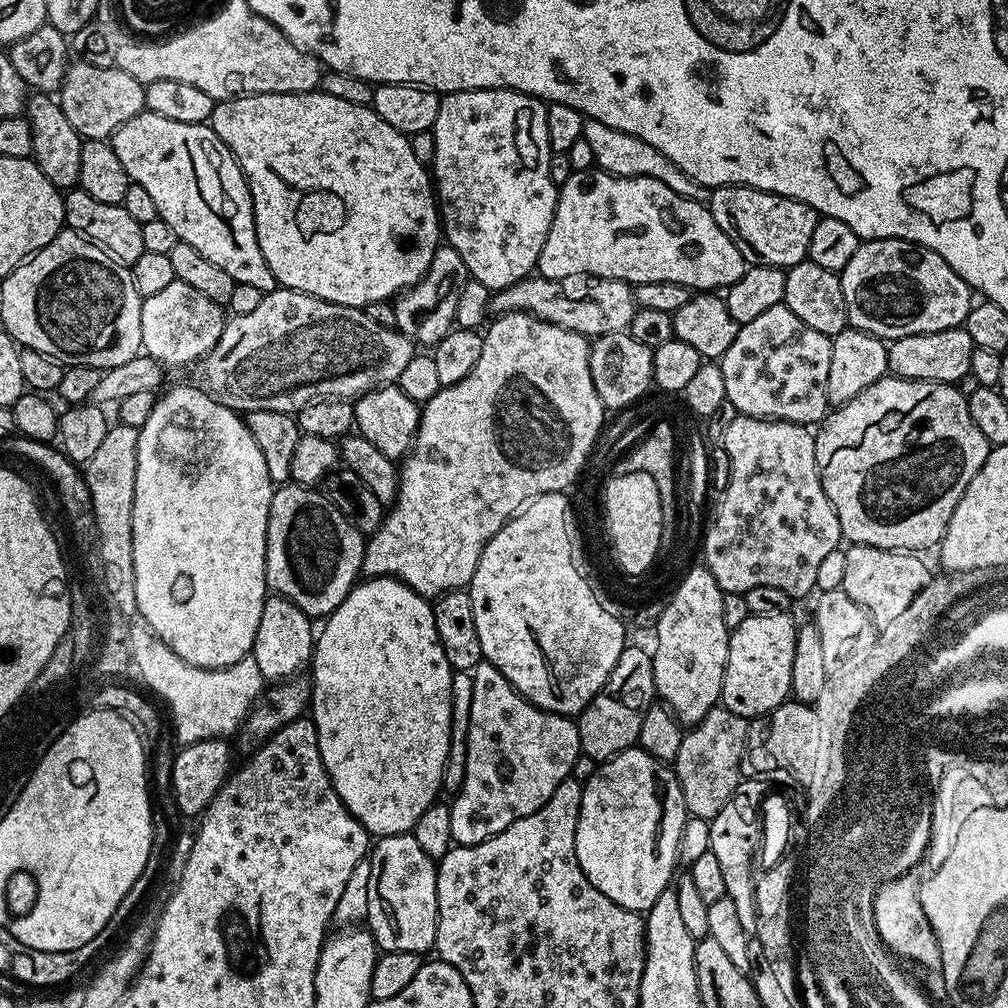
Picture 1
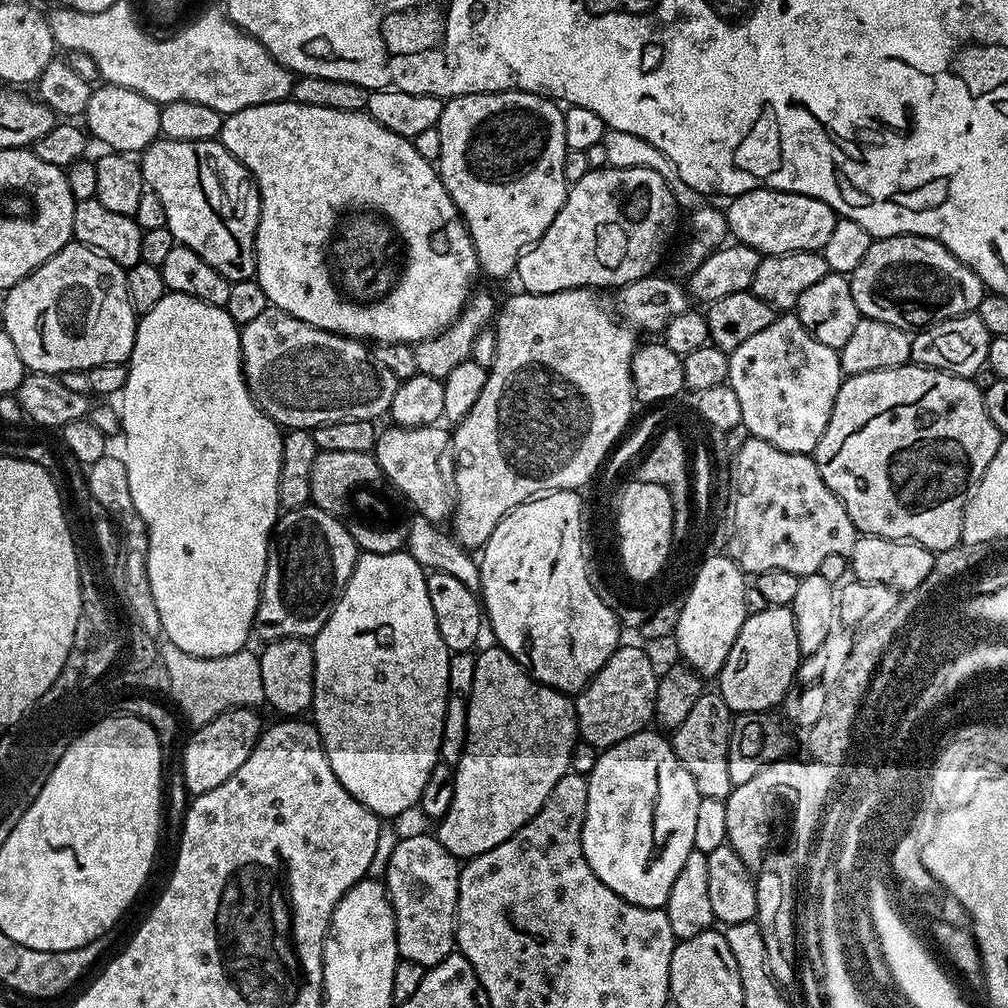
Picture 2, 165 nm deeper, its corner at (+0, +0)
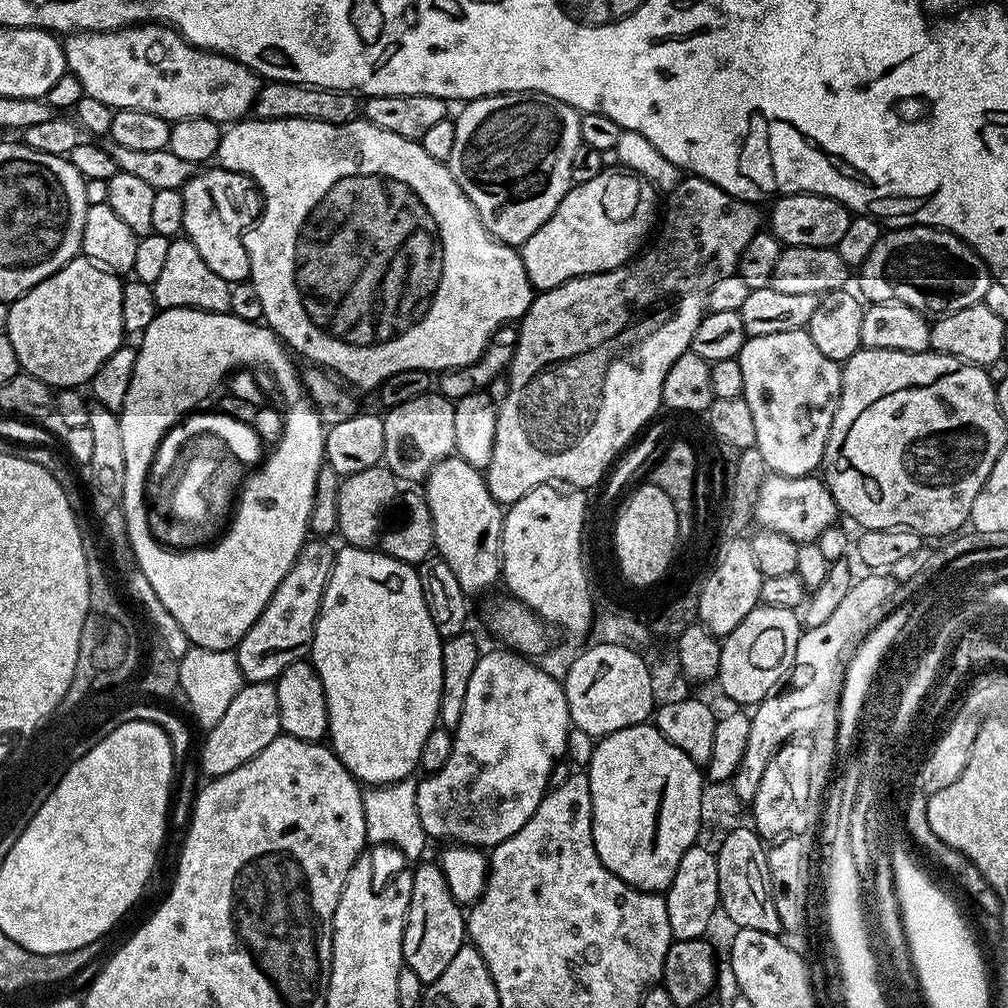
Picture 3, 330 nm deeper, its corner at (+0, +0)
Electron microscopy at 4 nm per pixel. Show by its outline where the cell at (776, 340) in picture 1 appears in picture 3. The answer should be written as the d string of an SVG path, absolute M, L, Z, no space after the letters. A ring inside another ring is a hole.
M802 328L798 330L786 330L778 334L762 334L761 336L747 337L738 359L742 366L742 384L744 386L742 399L746 402L746 406L750 406L750 414L754 417L754 434L756 435L754 446L758 450L762 450L762 458L766 458L766 466L769 473L777 472L783 476L813 475L824 463L824 451L826 450L826 442L830 434L830 426L834 422L836 403L840 400L841 365L835 360L826 358L826 354L822 354L822 350L818 350L818 346L814 346L814 338L810 338L808 331Z

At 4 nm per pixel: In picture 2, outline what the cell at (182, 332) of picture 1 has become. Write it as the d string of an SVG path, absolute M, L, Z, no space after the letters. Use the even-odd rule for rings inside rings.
M165 291L162 302L158 302L154 310L139 317L132 354L126 363L128 377L122 393L124 401L118 404L122 439L124 438L122 459L130 482L130 498L134 502L134 510L144 519L148 589L152 591L163 639L178 646L178 650L186 650L186 654L201 656L207 660L234 654L247 645L244 643L247 642L248 635L253 635L260 587L264 581L268 561L268 549L277 519L282 512L278 498L278 478L284 461L282 429L256 405L248 392L248 383L244 380L244 367L240 364L240 328L224 308L207 304L193 296Z

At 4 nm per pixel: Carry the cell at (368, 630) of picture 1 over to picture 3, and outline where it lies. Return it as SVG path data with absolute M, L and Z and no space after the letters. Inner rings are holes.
M344 546L341 549L336 552L336 561L332 564L332 573L328 579L320 613L316 619L310 653L310 662L315 666L316 673L320 675L328 703L327 739L330 741L330 747L336 757L344 763L346 770L350 770L350 774L356 777L361 785L393 784L399 780L409 779L413 775L412 771L420 768L422 746L426 746L426 738L430 738L430 734L438 726L440 695L442 694L442 637L438 634L438 630L430 618L430 610L426 610L426 598L422 594L420 573L413 565L398 562L387 556L386 553L371 548Z

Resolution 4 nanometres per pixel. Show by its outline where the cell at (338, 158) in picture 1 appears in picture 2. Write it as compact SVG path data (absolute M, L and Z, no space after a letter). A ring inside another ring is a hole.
M289 98L279 100L273 104L259 104L258 106L250 106L246 110L238 110L230 112L224 116L224 125L220 128L218 137L225 150L230 153L234 159L240 161L247 168L252 179L256 181L257 188L260 189L260 221L256 227L256 274L257 280L262 286L262 290L266 290L266 298L269 305L274 308L281 308L286 314L290 314L294 318L298 318L302 322L306 322L310 326L318 326L327 332L337 332L343 336L353 336L355 340L361 342L379 342L381 345L392 343L404 343L415 346L421 340L429 340L432 336L437 336L443 332L445 328L449 328L455 322L457 316L464 310L464 305L470 299L470 291L468 287L475 282L476 276L481 275L480 263L476 257L476 251L472 245L472 239L468 236L468 228L464 224L464 220L460 216L459 210L454 206L454 202L450 198L448 191L444 189L444 183L440 180L440 173L427 160L422 158L422 154L418 154L418 150L412 145L411 139L406 136L399 136L390 130L386 130L386 126L382 126L372 116L368 115L367 111L363 112L343 112L342 110L330 110L326 106L306 106L298 104L295 100Z

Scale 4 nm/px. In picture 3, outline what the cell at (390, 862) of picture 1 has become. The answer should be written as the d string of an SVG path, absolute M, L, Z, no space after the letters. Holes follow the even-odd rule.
M417 863L412 872L408 919L404 921L402 934L402 954L404 967L414 970L414 974L418 974L418 978L427 986L446 971L454 954L458 954L458 950L465 944L466 912L454 894L450 894L450 886L446 886L446 878L439 863L424 863Z

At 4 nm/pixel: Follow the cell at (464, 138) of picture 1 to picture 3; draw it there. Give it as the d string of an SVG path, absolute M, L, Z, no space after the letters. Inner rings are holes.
M501 92L499 96L483 96L477 100L469 100L463 105L460 113L454 116L454 150L450 150L450 158L446 161L448 169L452 172L454 182L458 182L460 189L466 194L466 198L478 210L480 221L486 226L486 230L496 240L503 244L523 246L527 240L532 239L535 232L540 231L543 224L558 210L558 206L564 201L564 196L570 191L573 182L570 178L570 161L574 159L574 150L580 145L580 118L581 113L571 108L566 102L558 98L550 98L541 92Z

